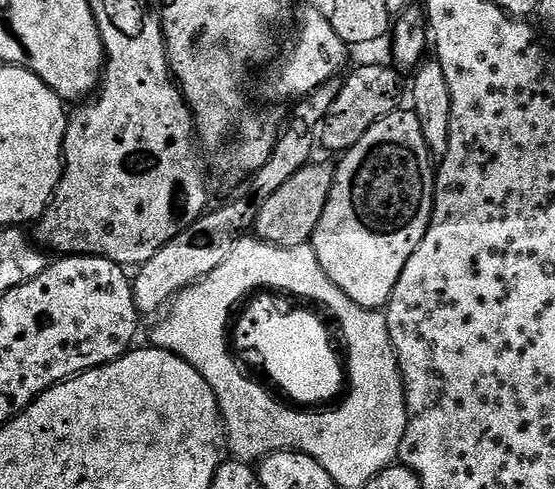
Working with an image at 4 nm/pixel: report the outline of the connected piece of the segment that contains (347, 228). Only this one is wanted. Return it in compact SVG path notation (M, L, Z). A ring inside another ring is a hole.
M396 109L381 121L377 121L377 125L373 125L373 129L369 129L369 133L365 133L365 137L361 137L361 141L357 141L357 145L353 145L353 149L342 152L340 159L343 160L335 167L335 180L333 189L329 193L329 201L325 201L325 213L321 213L321 221L317 221L317 229L312 233L309 244L317 253L317 261L321 261L321 269L325 269L325 277L329 277L329 281L333 281L333 285L337 285L337 289L341 289L341 293L345 293L345 297L349 297L349 301L357 301L357 305L370 311L386 308L387 302L393 297L393 289L397 289L397 281L401 281L401 269L405 269L409 257L413 257L413 253L417 253L417 245L421 245L421 241L429 229L431 214L435 208L437 171L433 166L433 157L425 145L425 133L421 133L421 121L417 121L414 110L403 110Z

